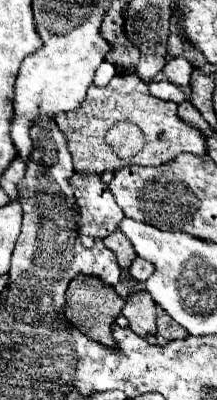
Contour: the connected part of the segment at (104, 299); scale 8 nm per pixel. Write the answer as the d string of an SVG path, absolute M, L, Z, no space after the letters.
M78 274L66 290L66 318L84 334L88 334L88 338L102 342L106 346L112 346L112 324L116 320L116 316L122 312L124 300L114 292L112 286L104 284L100 278L94 276L86 276L86 274Z

